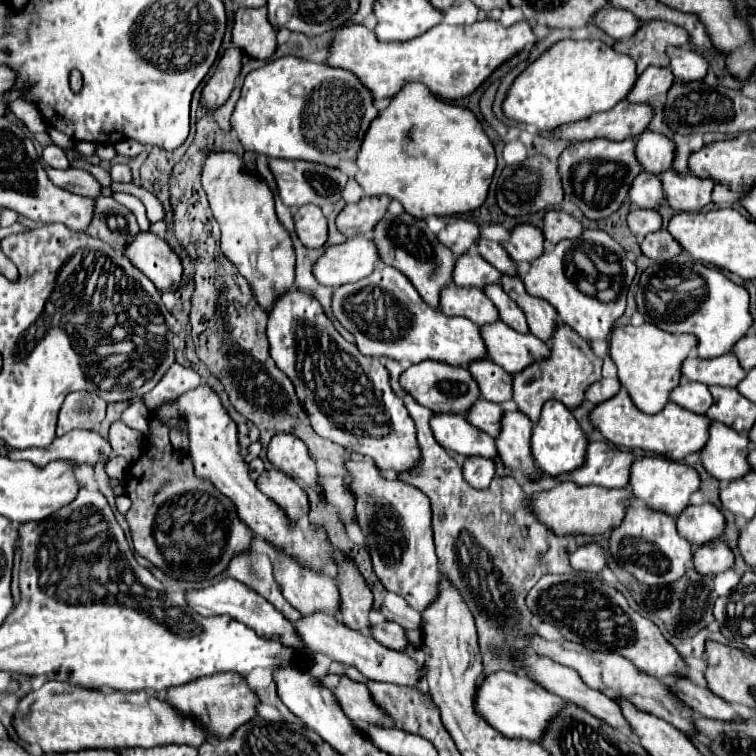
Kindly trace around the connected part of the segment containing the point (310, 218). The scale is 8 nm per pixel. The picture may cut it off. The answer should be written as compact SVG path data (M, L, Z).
M303 205L293 215L295 233L305 247L323 247L327 239L327 219L317 205Z

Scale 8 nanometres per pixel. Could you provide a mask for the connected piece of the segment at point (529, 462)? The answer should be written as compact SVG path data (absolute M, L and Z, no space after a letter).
M503 411L501 429L495 439L495 445L505 467L509 467L511 471L523 473L527 479L537 481L539 479L537 467L529 447L531 429L533 429L533 423L529 421L529 417L525 417L525 413Z

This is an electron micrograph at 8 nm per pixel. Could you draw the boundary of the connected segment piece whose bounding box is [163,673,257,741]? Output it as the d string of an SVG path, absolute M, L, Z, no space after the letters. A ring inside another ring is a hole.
M217 673L213 677L201 677L189 685L167 689L163 699L175 705L175 709L181 709L181 713L193 713L193 717L197 717L201 725L209 725L209 729L213 729L213 739L221 741L255 715L257 703L257 695L247 687L245 679L237 673Z

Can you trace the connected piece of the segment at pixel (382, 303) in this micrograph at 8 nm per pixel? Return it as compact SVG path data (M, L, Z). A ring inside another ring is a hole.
M379 263L369 277L337 287L331 297L331 311L335 319L355 335L357 347L363 355L385 355L407 363L435 359L463 367L475 359L487 357L479 327L475 323L465 317L447 317L429 307L415 291L411 281L389 265Z

